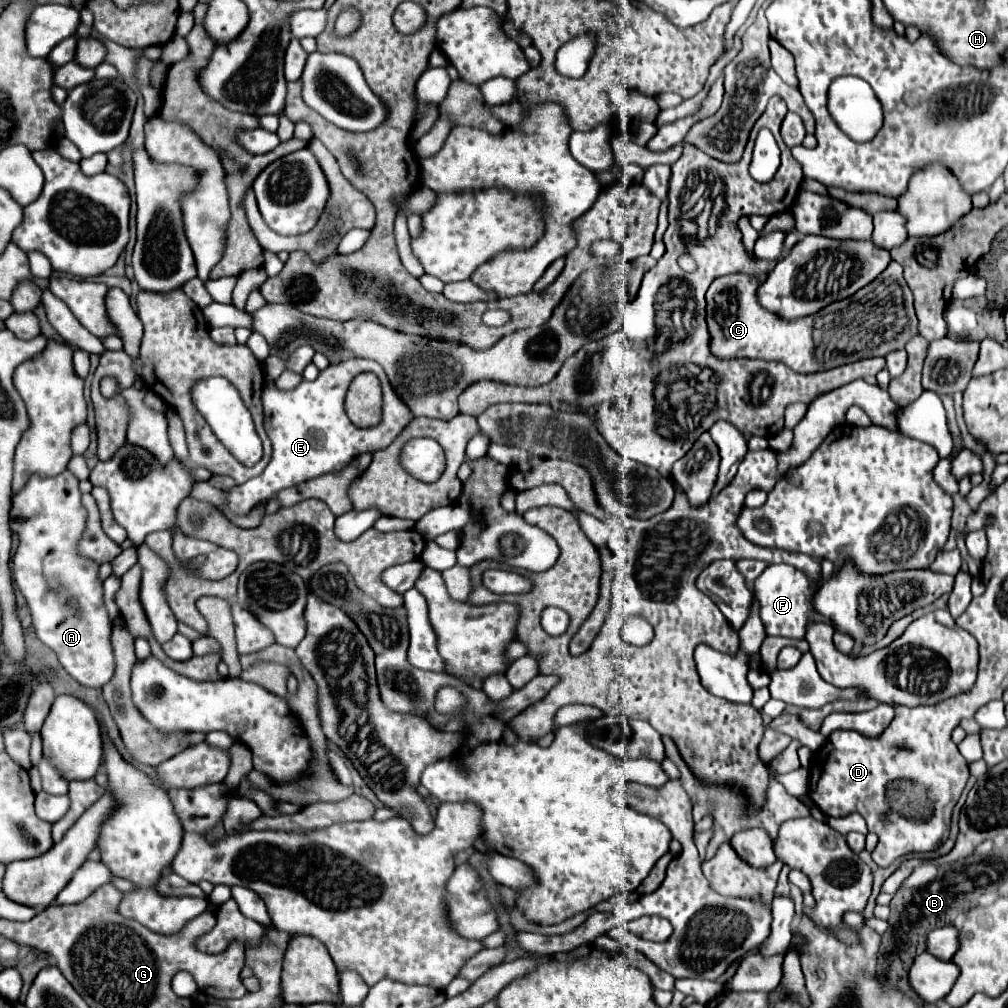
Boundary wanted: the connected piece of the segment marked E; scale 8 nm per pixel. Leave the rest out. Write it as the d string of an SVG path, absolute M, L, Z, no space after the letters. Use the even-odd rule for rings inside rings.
M358 357L340 365L332 365L320 371L316 381L302 381L290 391L278 389L272 381L266 381L262 389L262 407L264 429L272 441L272 459L258 477L224 491L226 501L230 501L230 509L234 509L234 513L246 513L246 509L252 509L258 501L272 497L280 489L308 481L322 473L338 471L362 451L378 451L386 447L402 431L402 427L412 421L410 411L392 391L382 367L376 361ZM364 371L372 371L382 383L382 419L374 427L360 429L348 419L344 411L344 397L352 379Z

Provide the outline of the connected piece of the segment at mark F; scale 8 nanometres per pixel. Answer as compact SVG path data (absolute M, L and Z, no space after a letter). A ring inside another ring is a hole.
M768 565L762 571L762 575L756 579L754 593L760 601L760 617L762 617L762 623L768 635L802 639L808 619L828 621L822 615L818 615L810 605L816 591L812 591L808 577L800 569L794 569L790 565Z

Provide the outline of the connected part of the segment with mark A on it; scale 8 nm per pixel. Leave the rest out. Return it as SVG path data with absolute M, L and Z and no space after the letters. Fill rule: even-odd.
M64 471L56 477L30 477L30 481L12 497L10 511L10 529L18 533L20 545L12 559L12 573L18 591L24 595L36 635L46 643L58 657L60 665L72 675L78 683L90 687L102 687L114 675L114 657L110 647L110 619L102 603L102 583L96 579L98 563L92 559L80 557L76 553L78 539L86 525L86 509L80 503L78 479Z

